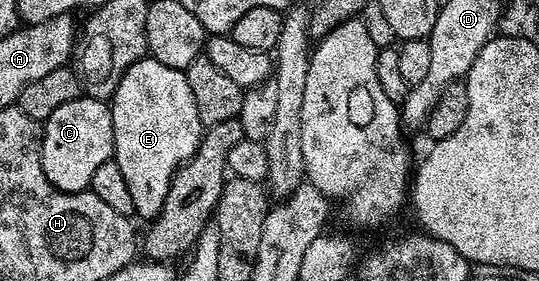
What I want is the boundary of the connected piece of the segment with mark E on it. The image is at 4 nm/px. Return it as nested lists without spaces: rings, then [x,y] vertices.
[[[146,58],[135,62],[127,70],[127,74],[123,74],[123,78],[119,82],[119,86],[113,95],[111,107],[113,110],[113,156],[117,161],[120,172],[123,173],[123,178],[127,178],[127,190],[131,193],[134,213],[136,213],[138,217],[141,215],[142,218],[145,219],[145,222],[151,222],[163,210],[163,202],[167,202],[167,190],[171,186],[173,176],[176,174],[177,169],[180,168],[182,164],[187,163],[202,147],[203,126],[199,122],[199,110],[195,110],[195,97],[191,95],[191,86],[187,86],[187,78],[182,69],[163,66],[163,62]]]

